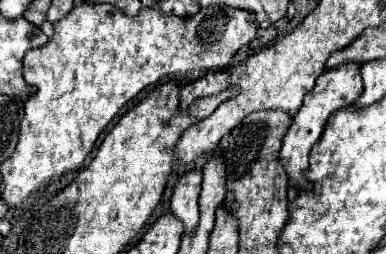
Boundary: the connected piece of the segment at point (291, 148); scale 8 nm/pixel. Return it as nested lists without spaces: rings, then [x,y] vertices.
[[[345,62],[333,70],[325,70],[317,78],[315,88],[309,94],[305,94],[301,110],[293,116],[293,124],[289,126],[289,130],[283,138],[283,148],[281,148],[281,162],[287,170],[291,186],[293,186],[291,194],[297,194],[299,190],[311,190],[309,182],[305,182],[305,170],[309,168],[309,152],[317,144],[317,140],[321,138],[331,112],[335,112],[337,108],[353,104],[361,96],[363,80],[361,80],[359,68],[361,68],[361,64],[357,64],[357,62]]]

